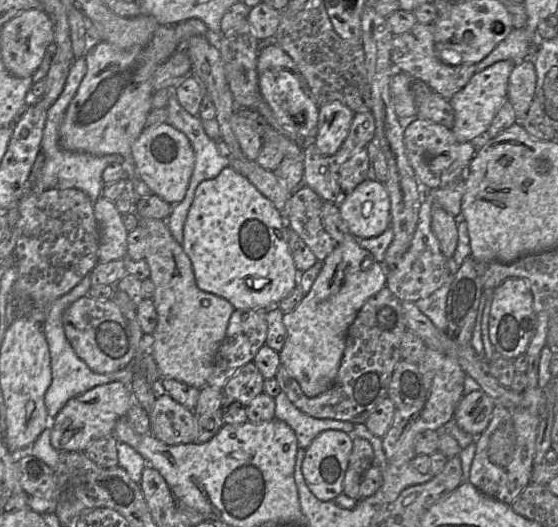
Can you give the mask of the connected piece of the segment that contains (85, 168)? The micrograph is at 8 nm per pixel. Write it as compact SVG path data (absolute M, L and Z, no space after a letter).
M85 57L74 60L71 70L68 74L63 91L49 108L47 120L44 128L41 142L41 151L45 155L45 163L39 173L38 178L33 184L32 191L44 191L54 188L67 189L76 188L86 193L91 201L95 203L102 195L105 183L102 180L102 173L111 163L123 164L124 158L119 154L108 154L95 156L86 153L72 152L64 149L59 141L59 129L65 118L68 106L74 98L85 74L87 72L87 63Z

